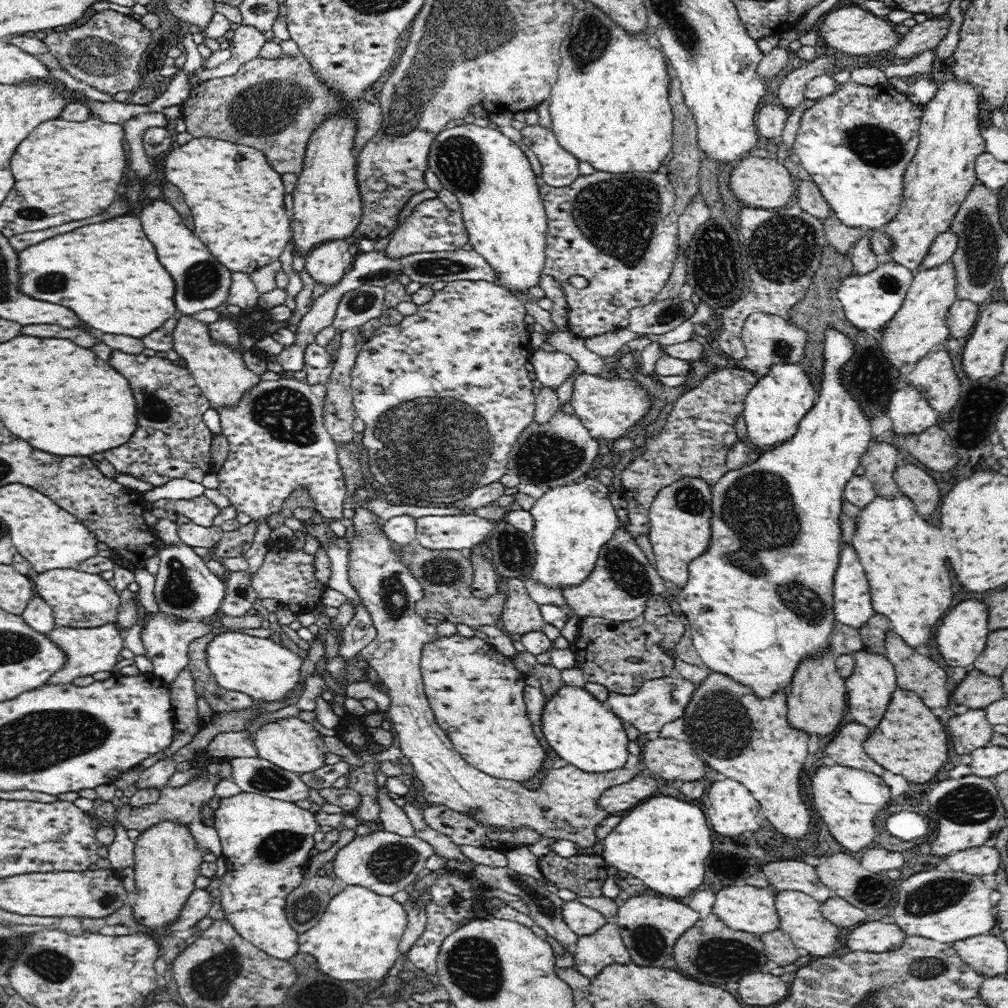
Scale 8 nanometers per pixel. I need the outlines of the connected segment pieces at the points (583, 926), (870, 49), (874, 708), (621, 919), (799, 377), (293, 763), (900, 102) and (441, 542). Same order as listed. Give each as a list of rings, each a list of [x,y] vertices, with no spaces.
[[[566,901],[562,904],[562,917],[564,922],[579,937],[594,934],[606,924],[607,918],[599,911],[596,911],[579,901]]]
[[[846,6],[829,11],[818,28],[818,34],[822,35],[824,42],[831,48],[852,56],[862,56],[884,52],[898,44],[901,36],[895,31],[895,28],[896,26],[887,18],[874,16],[871,12],[857,6]]]
[[[864,648],[858,652],[852,652],[852,656],[855,660],[855,668],[853,674],[845,680],[848,710],[852,714],[852,720],[874,730],[878,726],[878,722],[882,720],[882,716],[892,700],[892,694],[898,687],[894,665],[884,654],[868,652]]]
[[[634,894],[619,903],[617,915],[616,924],[621,939],[631,956],[631,962],[638,966],[652,966],[654,968],[668,966],[668,960],[673,958],[676,940],[700,919],[697,911],[680,900],[666,898],[658,894],[655,896]]]
[[[774,364],[745,398],[743,419],[749,442],[758,448],[771,448],[790,440],[796,434],[800,420],[808,415],[816,400],[817,393],[800,364]]]
[[[297,716],[281,719],[275,723],[266,723],[255,732],[254,736],[254,745],[260,759],[297,775],[322,768],[325,765],[326,755],[329,753],[320,733],[310,723],[298,719]]]
[[[850,78],[845,83],[837,83],[836,90],[828,96],[821,98],[819,102],[810,107],[801,117],[801,126],[798,129],[796,141],[794,142],[793,150],[794,158],[799,162],[804,170],[809,174],[812,182],[818,184],[818,189],[822,193],[822,197],[830,206],[831,212],[835,212],[837,219],[846,226],[852,228],[864,228],[865,230],[882,230],[885,225],[894,220],[894,216],[898,214],[901,205],[903,204],[903,180],[904,173],[908,169],[910,162],[917,154],[919,147],[919,129],[921,118],[924,112],[924,105],[916,105],[908,100],[905,93],[895,90],[890,83],[882,83],[874,86],[866,86],[855,83]]]
[[[475,513],[416,518],[417,541],[430,550],[462,550],[483,542],[487,528],[496,521],[485,523]]]

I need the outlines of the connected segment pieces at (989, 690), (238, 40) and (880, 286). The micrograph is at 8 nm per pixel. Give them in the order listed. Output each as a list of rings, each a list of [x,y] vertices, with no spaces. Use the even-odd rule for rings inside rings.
[[[978,670],[966,674],[966,678],[956,686],[954,700],[969,709],[986,708],[988,704],[1002,700],[1006,694],[1002,690],[1000,678],[986,676]]]
[[[238,25],[234,27],[233,44],[229,46],[231,57],[213,69],[204,69],[199,75],[199,82],[206,82],[213,78],[232,76],[238,72],[242,64],[258,58],[260,48],[266,42],[264,32],[253,26]]]
[[[892,261],[880,263],[869,274],[858,276],[853,272],[850,277],[844,278],[836,288],[836,298],[840,300],[845,316],[851,324],[878,338],[882,326],[887,324],[888,320],[892,320],[896,312],[902,308],[913,276],[914,272],[900,264],[892,263]]]

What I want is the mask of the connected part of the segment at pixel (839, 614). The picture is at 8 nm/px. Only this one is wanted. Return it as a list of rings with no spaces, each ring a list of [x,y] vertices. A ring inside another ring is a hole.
[[[842,544],[833,582],[835,621],[848,627],[864,627],[875,614],[868,580],[852,544]]]

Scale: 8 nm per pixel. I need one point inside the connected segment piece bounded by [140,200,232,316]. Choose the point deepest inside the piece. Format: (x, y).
(202, 283)

